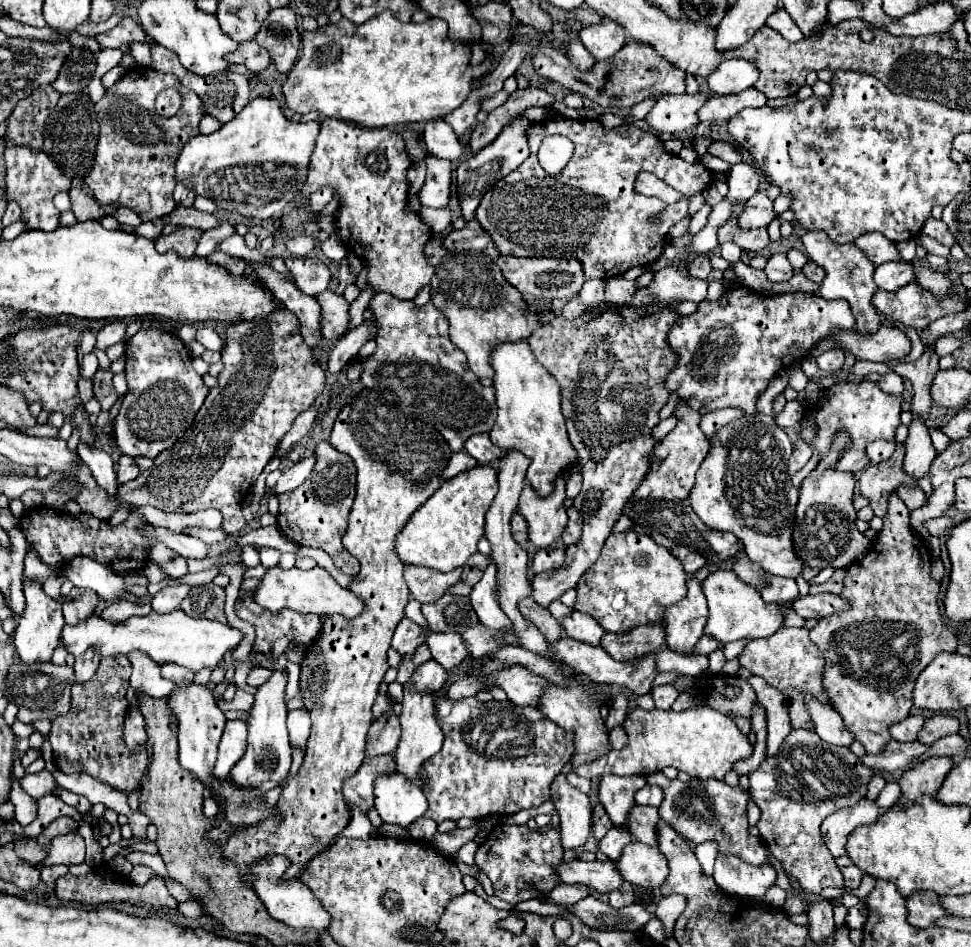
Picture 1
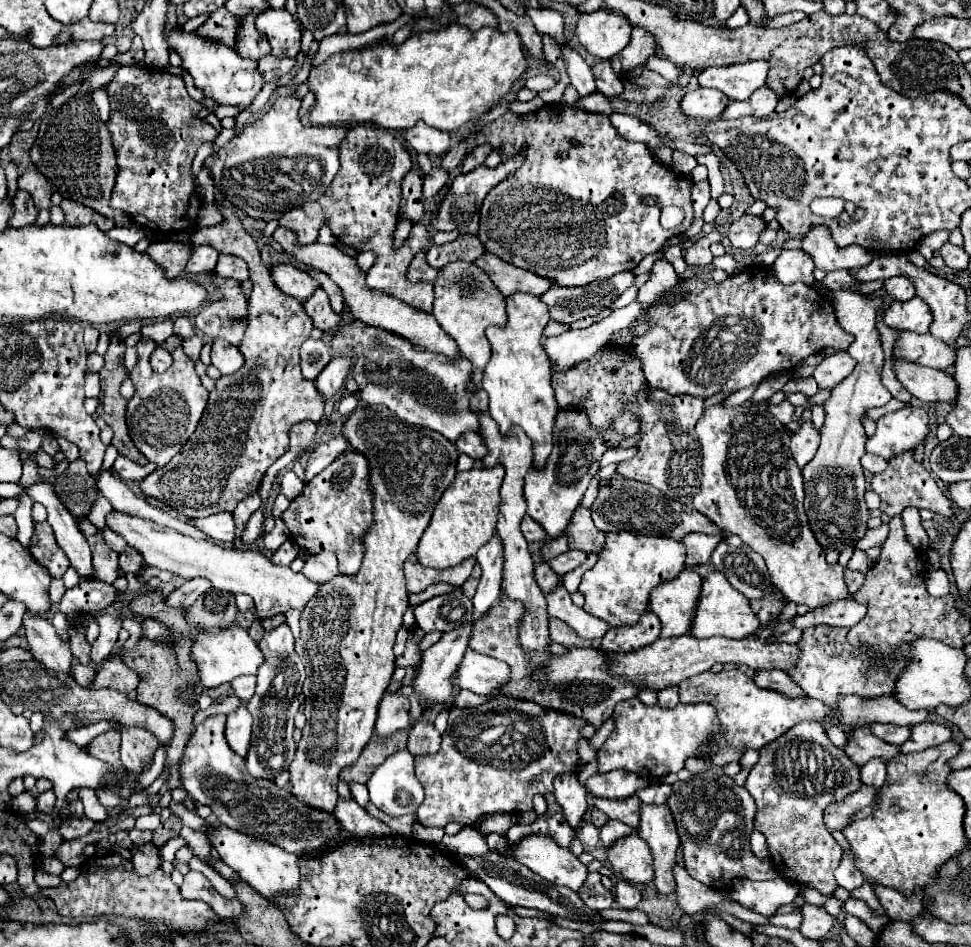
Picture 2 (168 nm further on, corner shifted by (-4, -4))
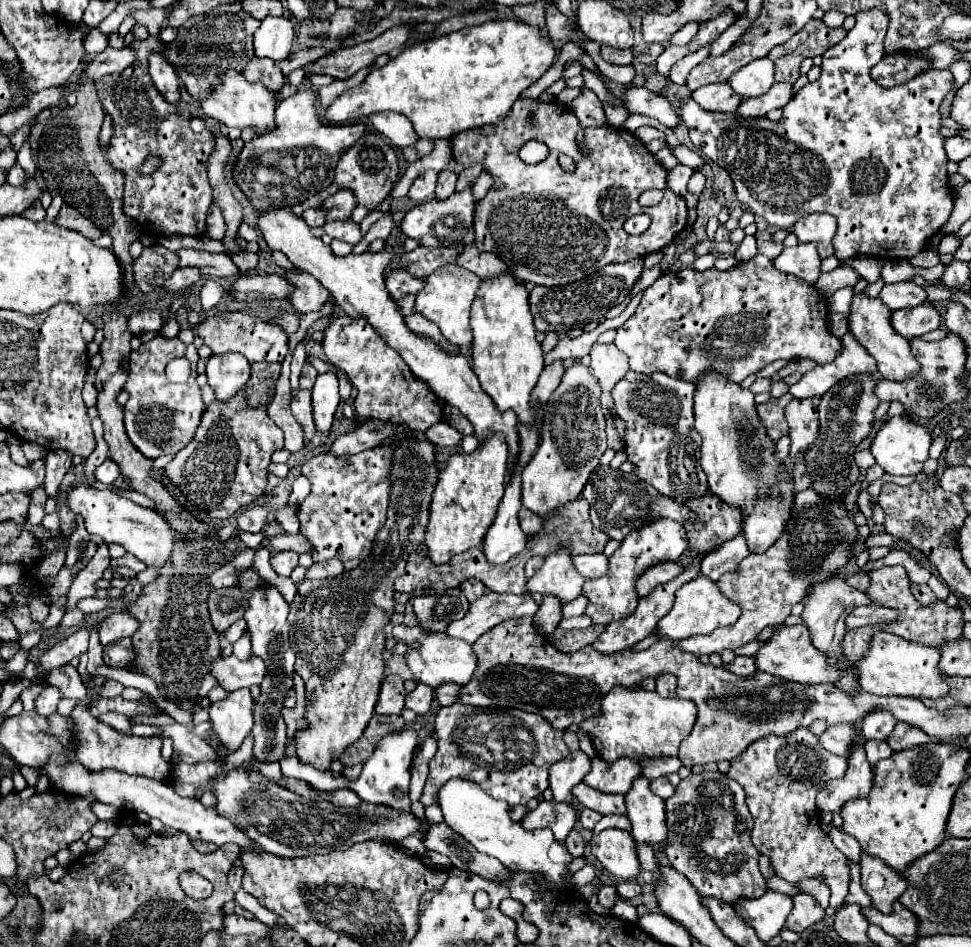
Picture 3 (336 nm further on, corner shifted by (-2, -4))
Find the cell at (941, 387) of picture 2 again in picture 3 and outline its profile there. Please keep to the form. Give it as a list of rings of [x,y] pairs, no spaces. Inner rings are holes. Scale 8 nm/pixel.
[[[856,293],[850,303],[848,313],[848,329],[854,335],[854,339],[872,355],[878,363],[878,371],[884,379],[908,379],[910,375],[918,373],[918,361],[914,355],[910,355],[910,341],[902,335],[898,335],[890,323],[892,311],[880,301],[866,297],[864,293]]]

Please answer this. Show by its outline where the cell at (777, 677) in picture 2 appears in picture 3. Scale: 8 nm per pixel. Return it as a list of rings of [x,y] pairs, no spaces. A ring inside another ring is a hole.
[[[734,657],[734,661],[722,663],[722,669],[728,669],[728,671],[732,671],[736,675],[742,675],[742,677],[752,675],[756,671],[752,657]]]

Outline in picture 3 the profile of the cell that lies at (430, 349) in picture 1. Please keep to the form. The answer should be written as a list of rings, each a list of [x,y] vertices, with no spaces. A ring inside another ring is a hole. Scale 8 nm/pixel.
[[[334,315],[324,327],[322,349],[326,359],[346,373],[350,383],[358,389],[354,409],[360,419],[390,419],[394,423],[406,423],[410,429],[424,433],[432,423],[442,421],[444,403],[422,385],[400,359],[400,355],[384,343],[376,329],[362,317],[352,319],[348,315]]]

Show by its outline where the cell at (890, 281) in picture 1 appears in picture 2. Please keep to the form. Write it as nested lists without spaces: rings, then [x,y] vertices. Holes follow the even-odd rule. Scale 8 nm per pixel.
[[[890,277],[890,279],[886,279],[882,289],[884,289],[892,299],[896,299],[896,301],[908,301],[908,299],[912,299],[912,297],[916,295],[912,283],[910,283],[908,279],[904,279],[904,277]]]

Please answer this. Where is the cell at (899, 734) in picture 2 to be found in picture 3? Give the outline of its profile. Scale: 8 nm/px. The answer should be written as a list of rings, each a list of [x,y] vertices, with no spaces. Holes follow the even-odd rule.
[[[874,709],[864,717],[862,733],[866,739],[880,739],[882,741],[892,733],[894,725],[896,725],[896,719],[894,719],[894,715],[890,715],[890,711]]]

